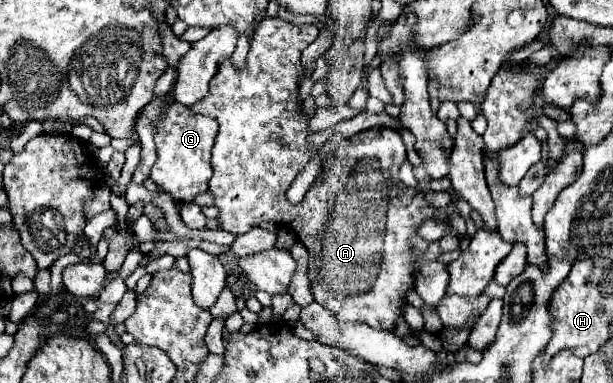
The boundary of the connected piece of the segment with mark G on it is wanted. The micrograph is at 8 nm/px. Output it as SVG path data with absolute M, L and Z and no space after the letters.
M170 104L164 114L156 120L156 162L152 166L152 182L156 182L164 192L170 194L180 203L191 202L196 195L206 192L208 180L212 178L210 152L214 146L214 138L218 134L218 122L214 118L194 114L188 106Z

